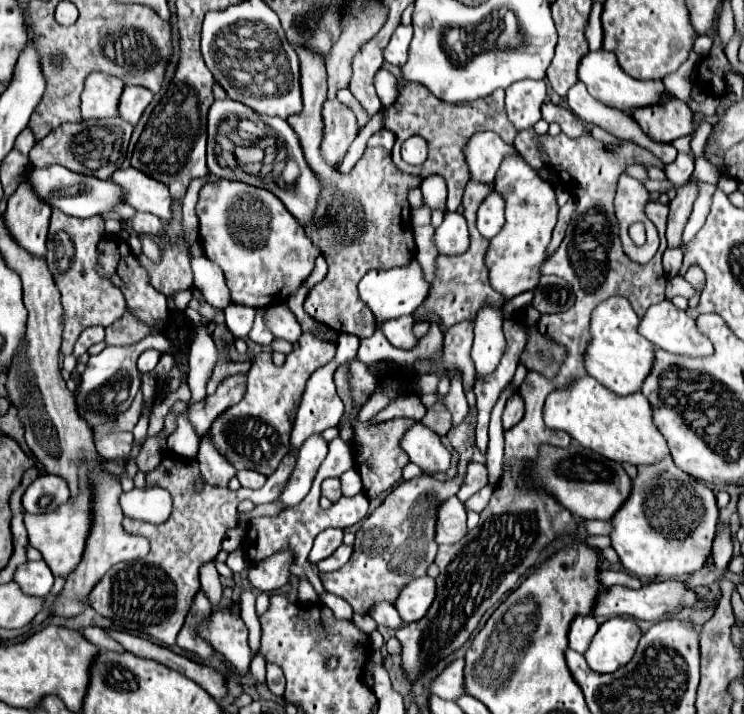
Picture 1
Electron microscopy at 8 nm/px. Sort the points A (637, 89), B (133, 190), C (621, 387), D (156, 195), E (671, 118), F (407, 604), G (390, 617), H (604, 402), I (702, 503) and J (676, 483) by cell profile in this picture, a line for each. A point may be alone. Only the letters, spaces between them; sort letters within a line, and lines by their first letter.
A
B D
C
E
F
G
H
I J

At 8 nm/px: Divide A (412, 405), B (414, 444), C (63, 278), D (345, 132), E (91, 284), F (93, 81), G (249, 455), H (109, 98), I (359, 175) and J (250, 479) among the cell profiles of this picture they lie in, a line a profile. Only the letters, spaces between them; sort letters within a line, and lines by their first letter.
A
B
C E
D
F H
G
I
J

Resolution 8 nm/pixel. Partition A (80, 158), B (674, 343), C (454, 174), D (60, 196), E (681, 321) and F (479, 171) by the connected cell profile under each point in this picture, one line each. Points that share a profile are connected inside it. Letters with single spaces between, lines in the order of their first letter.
A
B E
C
D
F

